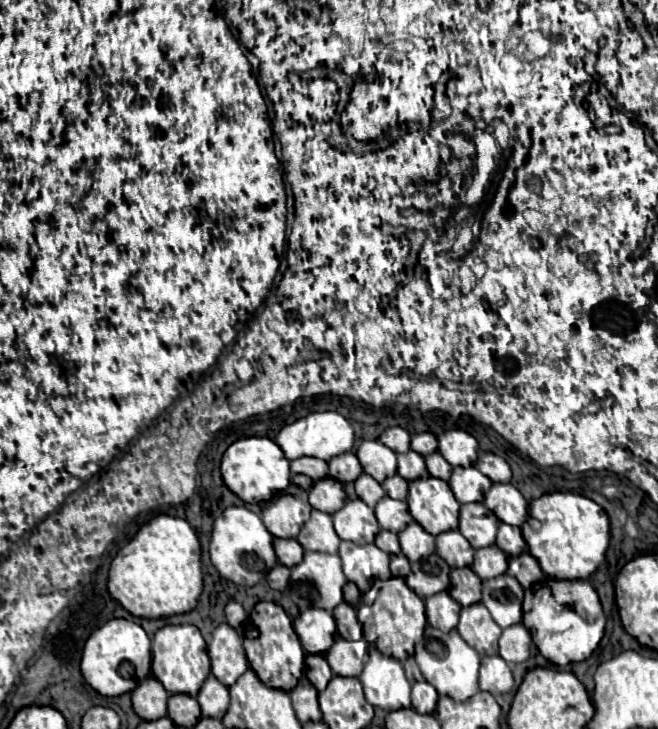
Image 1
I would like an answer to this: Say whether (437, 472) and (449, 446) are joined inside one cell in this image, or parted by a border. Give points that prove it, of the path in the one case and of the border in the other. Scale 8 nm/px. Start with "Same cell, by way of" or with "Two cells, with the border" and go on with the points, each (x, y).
Two cells, with the border (437, 451), (440, 452), (440, 454), (442, 454), (443, 456), (443, 459), (446, 459), (447, 463), (450, 463), (451, 467), (453, 467)

